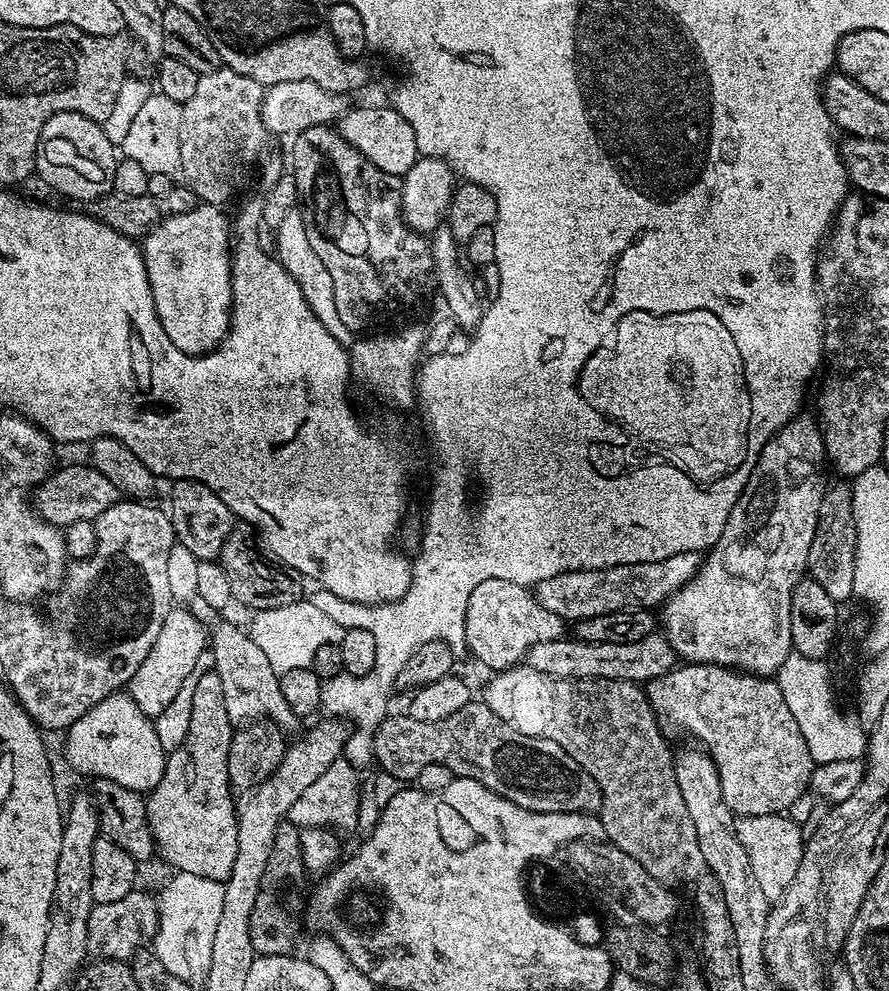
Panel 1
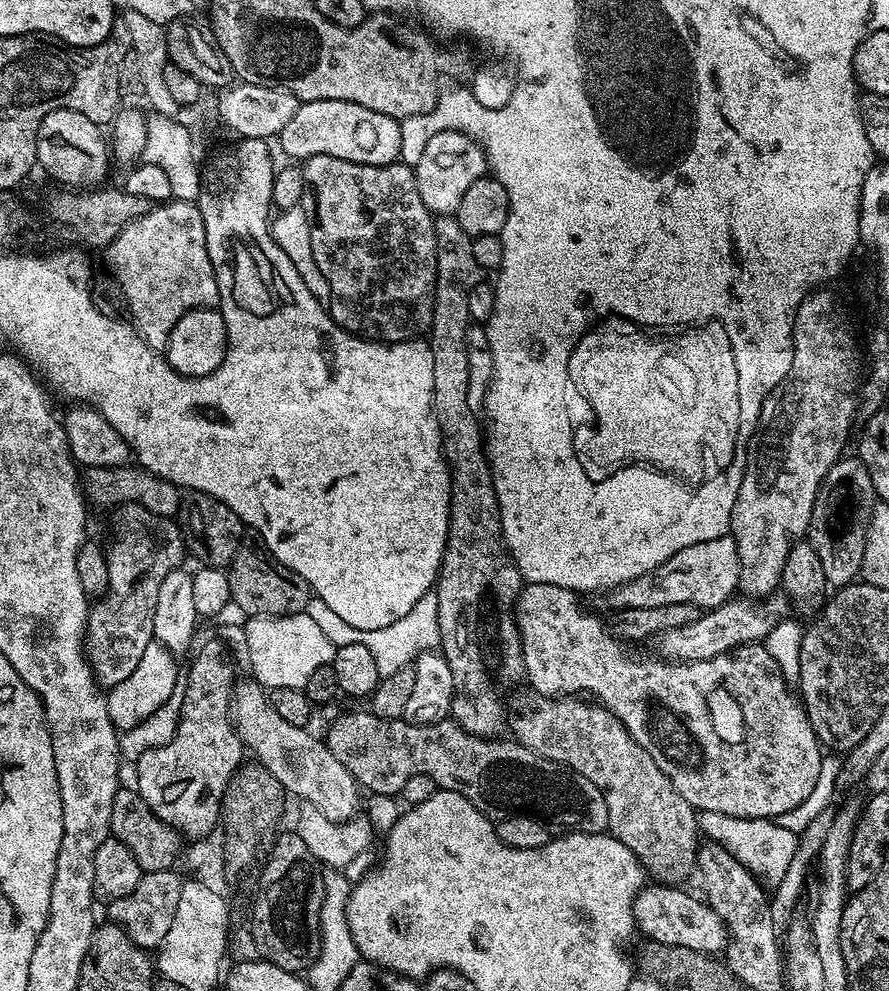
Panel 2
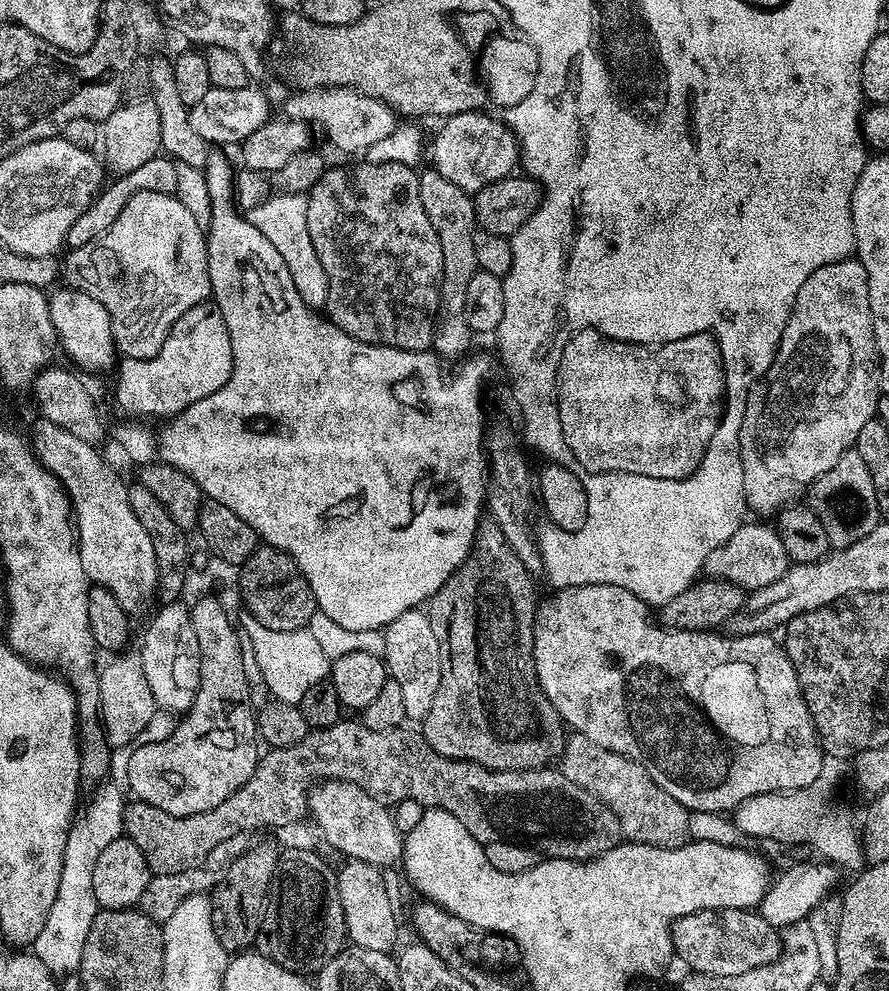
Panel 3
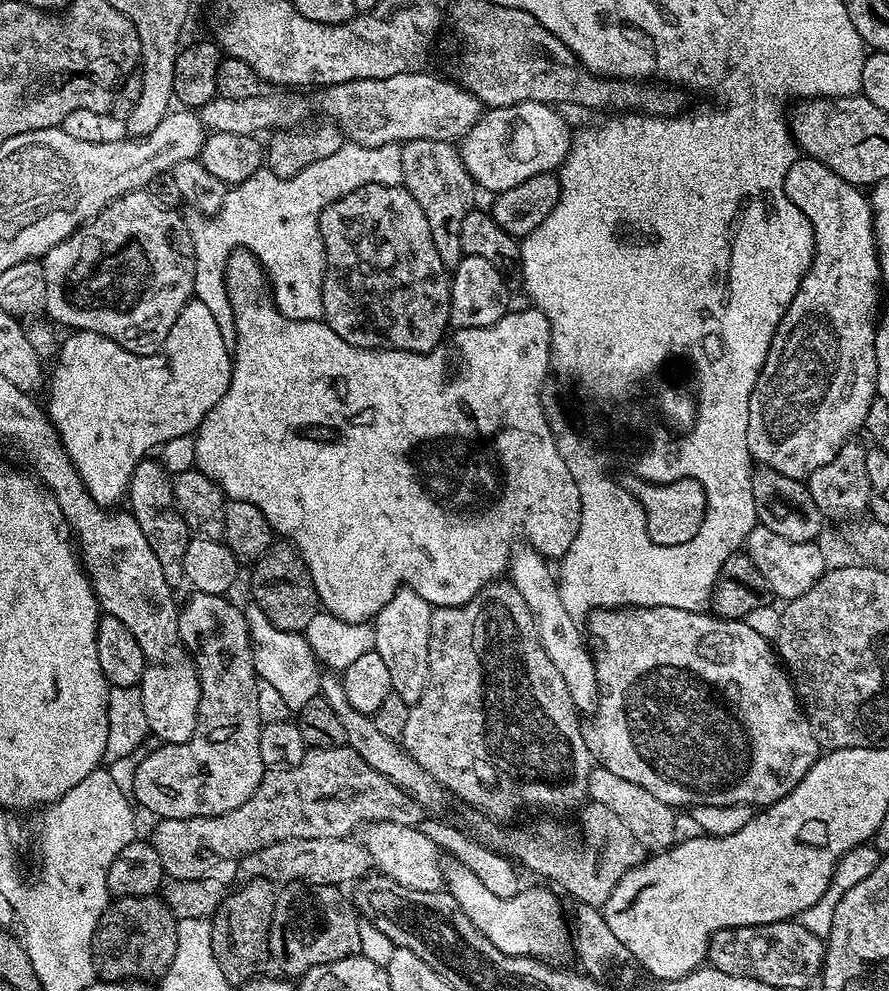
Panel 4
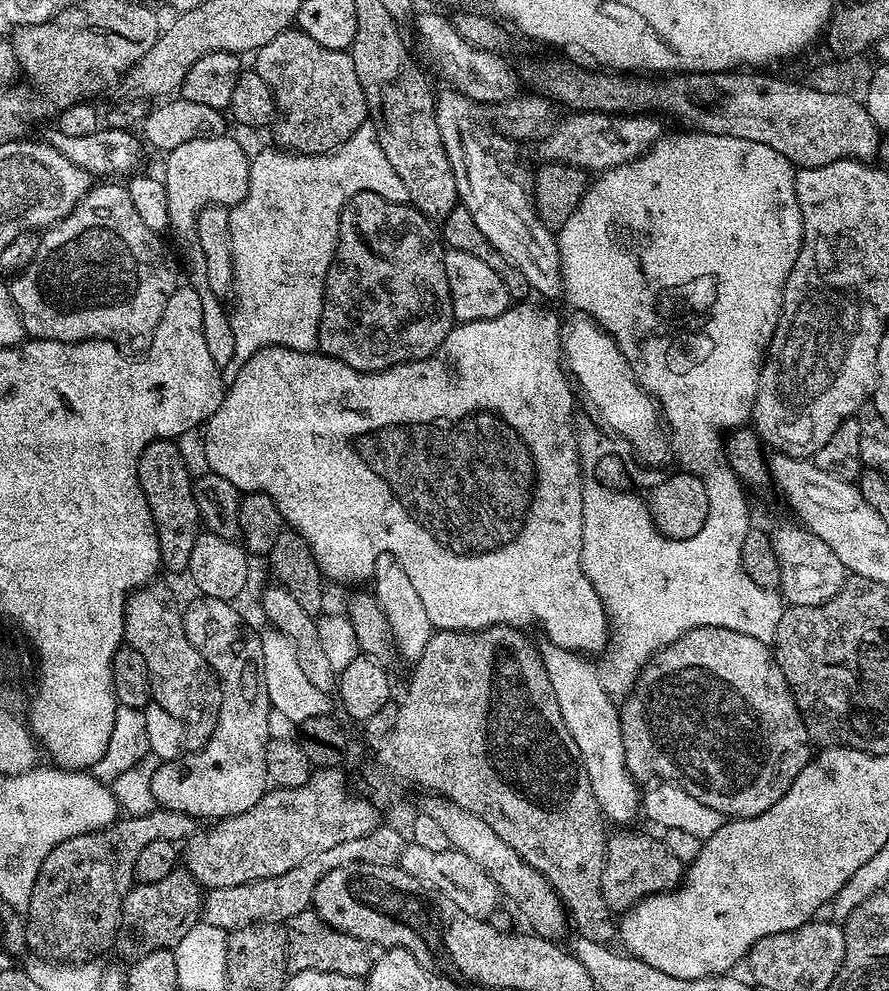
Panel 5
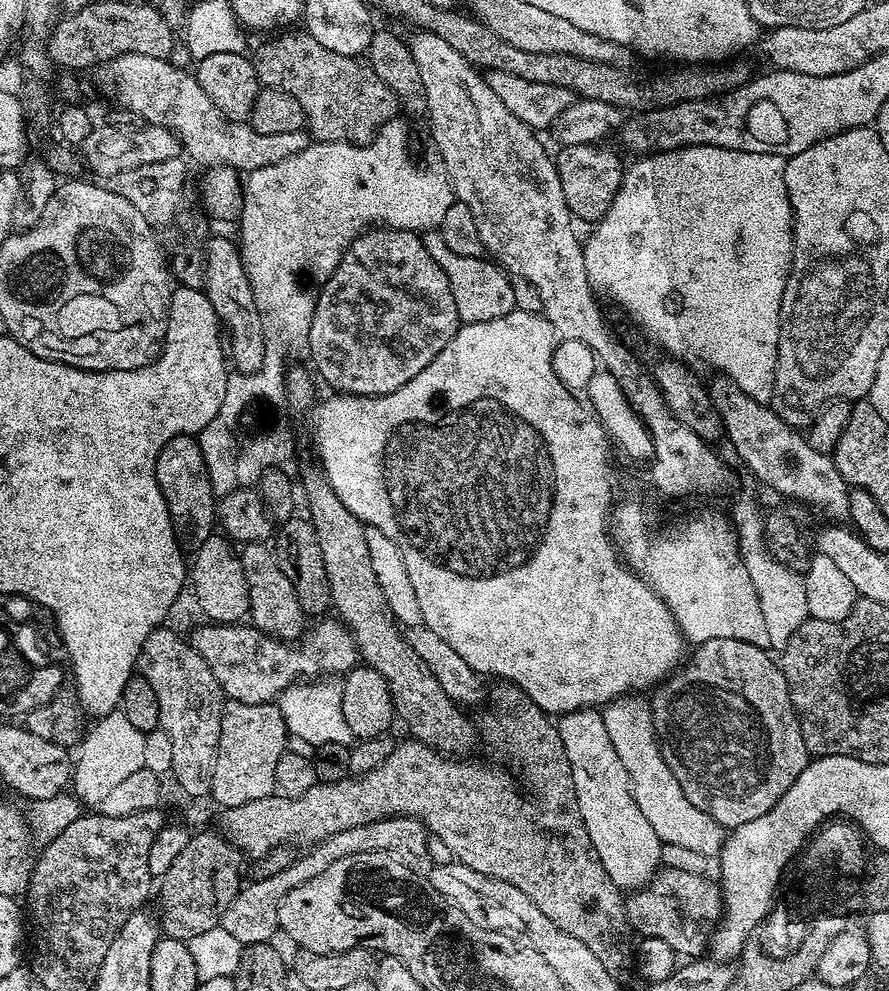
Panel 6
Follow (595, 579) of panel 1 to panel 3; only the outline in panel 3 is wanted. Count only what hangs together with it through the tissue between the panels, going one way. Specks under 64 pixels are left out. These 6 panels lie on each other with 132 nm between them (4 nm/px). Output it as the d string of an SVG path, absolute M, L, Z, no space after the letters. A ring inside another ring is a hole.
M745 522L741 524L738 530L734 530L734 534L730 534L730 538L722 546L718 546L718 550L714 550L706 558L704 563L704 572L714 580L729 580L732 584L736 584L739 588L743 588L748 592L756 592L762 586L770 586L772 582L778 582L778 578L782 578L788 572L790 561L786 554L786 546L782 546L782 538L775 527L766 525L764 522L756 522L760 524L751 524Z

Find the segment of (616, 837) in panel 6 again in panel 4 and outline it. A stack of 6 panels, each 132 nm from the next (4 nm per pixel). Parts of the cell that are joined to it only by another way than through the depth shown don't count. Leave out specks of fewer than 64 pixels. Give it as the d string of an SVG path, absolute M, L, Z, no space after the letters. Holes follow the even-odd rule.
M527 546L517 547L508 557L506 569L507 579L522 594L526 606L530 606L530 614L536 623L542 646L554 662L558 674L562 674L562 682L566 682L566 690L570 690L570 698L574 702L577 713L591 714L596 711L596 699L599 696L596 682L596 667L592 662L592 654L586 643L585 633L578 625L577 617L571 616L562 602L562 594L557 573L547 559L539 552Z

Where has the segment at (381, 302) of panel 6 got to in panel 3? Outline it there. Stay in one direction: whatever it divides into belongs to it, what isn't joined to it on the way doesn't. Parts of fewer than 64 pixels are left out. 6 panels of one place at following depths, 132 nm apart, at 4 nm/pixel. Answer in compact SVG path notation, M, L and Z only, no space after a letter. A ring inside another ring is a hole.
M356 164L353 168L329 167L318 178L318 182L307 193L308 213L306 222L310 230L310 242L314 242L314 250L318 253L318 262L322 262L322 270L326 270L328 279L328 303L326 315L332 323L337 324L350 338L363 344L381 344L387 348L400 348L411 352L426 352L433 347L436 339L436 313L440 311L440 275L442 274L442 246L438 243L438 234L434 234L434 226L430 226L430 218L426 218L426 210L422 210L422 198L418 194L420 178L417 169L410 164Z

